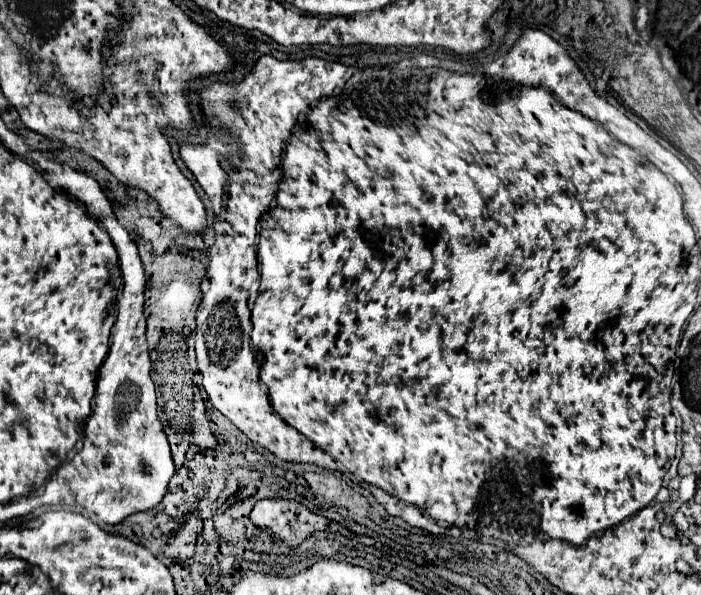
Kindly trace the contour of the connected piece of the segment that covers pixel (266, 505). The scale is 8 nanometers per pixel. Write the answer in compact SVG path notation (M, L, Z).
M283 498L259 500L251 510L251 522L289 546L299 546L315 530L343 530L335 520L311 512L301 502Z

